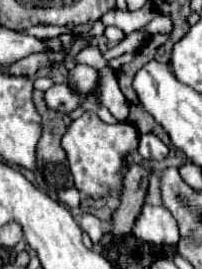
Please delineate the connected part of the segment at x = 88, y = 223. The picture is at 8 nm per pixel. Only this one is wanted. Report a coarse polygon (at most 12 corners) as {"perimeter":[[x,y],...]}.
{"perimeter":[[82,214],[80,228],[98,242],[102,222],[96,216]]}

